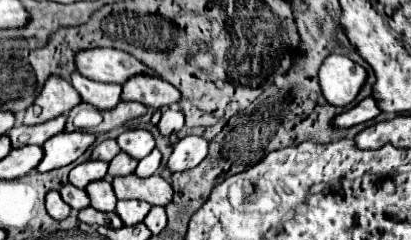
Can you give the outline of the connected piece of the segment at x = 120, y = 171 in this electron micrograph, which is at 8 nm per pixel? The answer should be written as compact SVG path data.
M120 152L114 160L110 160L110 164L108 164L108 176L112 176L112 178L116 178L116 176L128 176L128 174L132 174L136 170L136 166L138 166L138 162L134 158L130 158L128 154Z

